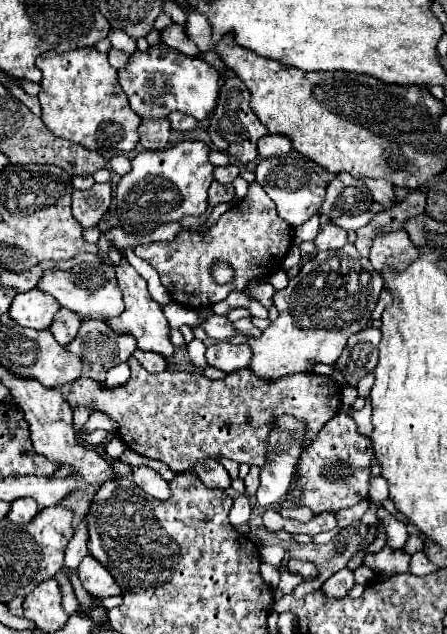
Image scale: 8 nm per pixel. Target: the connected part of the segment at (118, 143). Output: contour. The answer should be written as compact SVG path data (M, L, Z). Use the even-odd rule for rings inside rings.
M77 48L71 52L63 52L63 54L45 52L37 60L37 68L43 72L41 92L37 96L41 102L41 120L51 132L55 132L57 138L71 140L107 158L121 154L121 152L131 152L135 148L139 140L137 128L141 124L141 118L127 104L127 96L121 92L119 82L117 82L117 70L107 62L107 54L97 52L95 48Z

